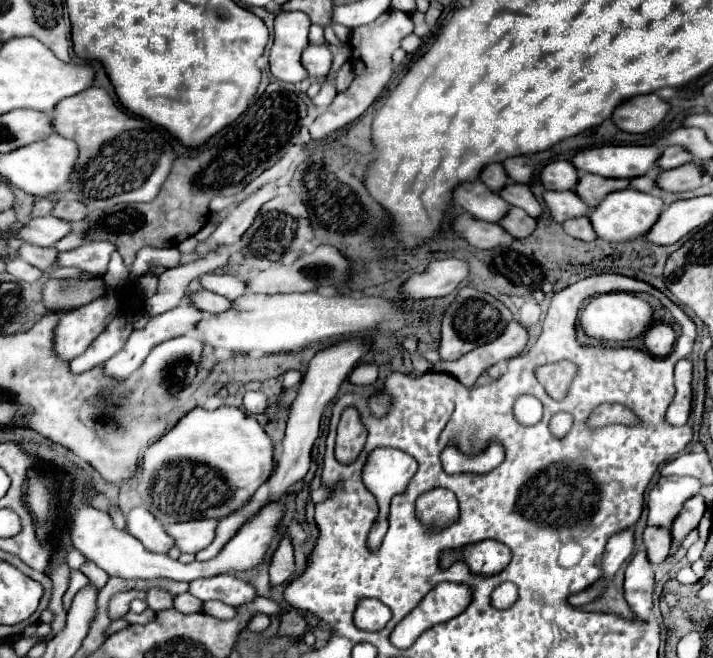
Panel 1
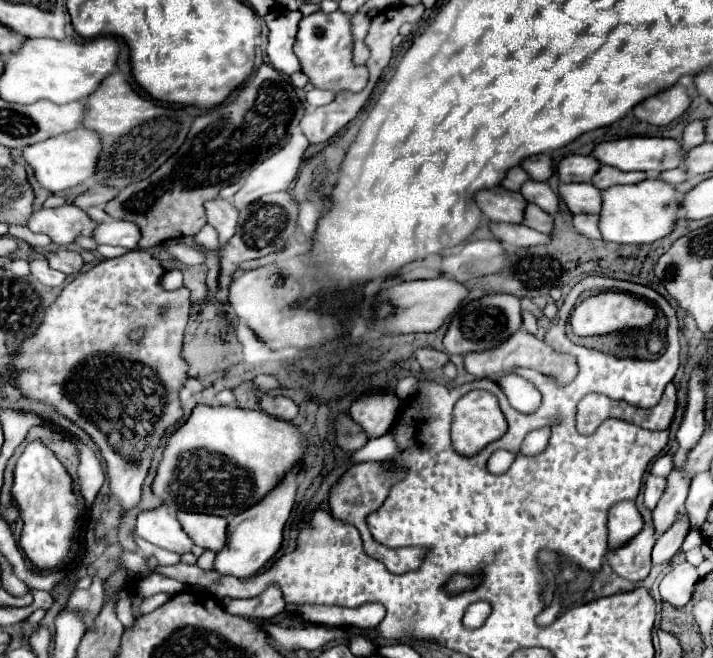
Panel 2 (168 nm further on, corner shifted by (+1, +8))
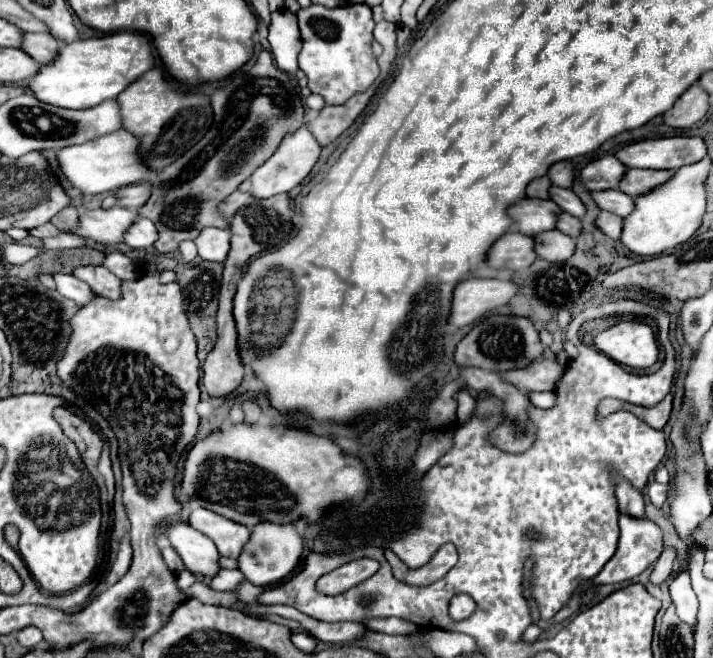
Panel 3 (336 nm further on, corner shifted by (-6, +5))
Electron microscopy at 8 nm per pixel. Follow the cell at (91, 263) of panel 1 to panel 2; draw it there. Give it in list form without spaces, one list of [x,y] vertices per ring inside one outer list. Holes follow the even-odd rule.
[[[110,220],[100,224],[94,232],[94,240],[98,244],[110,244],[110,246],[122,246],[128,250],[138,248],[140,240],[140,228],[128,220]]]

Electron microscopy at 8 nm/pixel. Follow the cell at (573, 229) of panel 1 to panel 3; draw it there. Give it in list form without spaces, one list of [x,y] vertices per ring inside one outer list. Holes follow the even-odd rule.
[[[601,211],[599,217],[597,217],[597,221],[595,221],[595,225],[597,225],[607,237],[619,239],[621,227],[623,227],[621,221],[623,221],[623,219],[619,219],[617,215],[611,215],[611,213],[607,213],[607,211]]]

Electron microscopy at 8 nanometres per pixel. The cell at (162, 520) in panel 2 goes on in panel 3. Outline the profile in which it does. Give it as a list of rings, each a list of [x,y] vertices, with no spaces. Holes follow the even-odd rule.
[[[185,521],[167,523],[163,527],[163,533],[169,539],[171,547],[183,559],[185,569],[211,577],[219,571],[219,553],[215,543],[207,535],[195,531]]]

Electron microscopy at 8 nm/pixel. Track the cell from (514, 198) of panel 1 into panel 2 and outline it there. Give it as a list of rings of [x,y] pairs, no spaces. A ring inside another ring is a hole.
[[[528,180],[524,182],[520,194],[532,202],[532,204],[538,204],[544,212],[548,214],[556,214],[558,212],[558,196],[554,194],[554,190],[550,188],[550,184],[546,182],[534,182],[534,180]]]

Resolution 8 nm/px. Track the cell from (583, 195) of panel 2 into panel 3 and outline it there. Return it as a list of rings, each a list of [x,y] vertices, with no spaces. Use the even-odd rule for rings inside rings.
[[[619,189],[595,191],[595,193],[591,193],[591,197],[599,209],[615,213],[619,217],[627,217],[631,213],[631,207],[633,207],[633,199],[629,195],[623,195]]]

